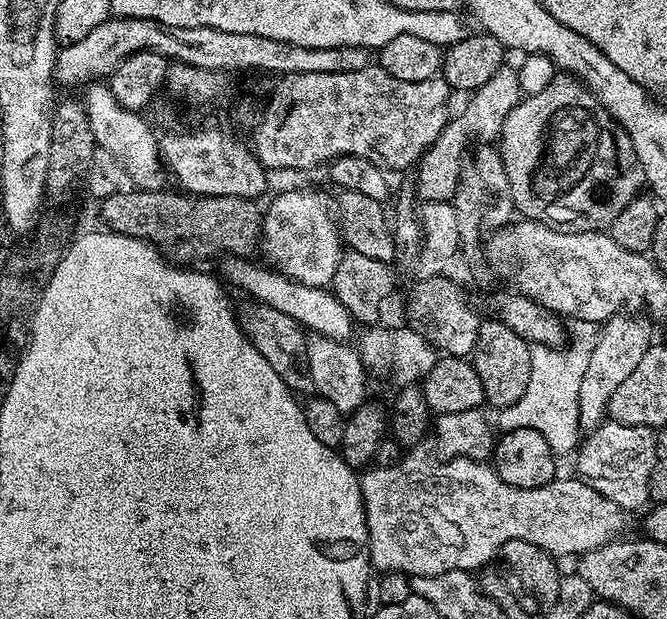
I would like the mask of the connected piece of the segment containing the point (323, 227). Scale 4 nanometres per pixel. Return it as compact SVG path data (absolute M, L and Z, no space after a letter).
M292 188L289 192L278 193L269 202L268 208L266 204L263 209L258 248L269 260L265 261L281 275L306 286L328 288L342 255L340 225L333 205L331 208L320 192L303 192L300 188Z

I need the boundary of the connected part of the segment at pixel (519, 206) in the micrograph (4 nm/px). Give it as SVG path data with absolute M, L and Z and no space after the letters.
M567 74L556 75L550 82L550 86L546 86L546 90L542 90L542 94L524 96L520 103L516 104L506 114L506 120L502 122L502 130L498 137L498 151L502 158L502 166L506 170L506 178L510 182L510 194L512 195L515 211L523 219L537 220L539 224L556 228L560 232L599 232L608 230L611 223L614 222L614 218L617 218L618 214L625 210L627 204L637 197L646 184L644 171L638 162L638 154L634 154L634 146L630 143L626 130L622 130L620 123L594 99L591 92L576 77Z

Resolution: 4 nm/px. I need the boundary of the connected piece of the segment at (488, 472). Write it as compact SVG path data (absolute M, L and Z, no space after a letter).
M416 450L409 452L412 453L409 456L408 453L401 455L400 460L394 465L386 465L384 467L372 466L360 476L360 493L364 499L364 518L368 527L368 558L371 567L375 571L377 568L377 573L403 572L405 576L411 578L413 576L446 574L450 570L472 572L473 570L483 568L485 564L489 563L499 553L502 545L511 540L530 542L534 546L546 550L553 558L561 558L560 556L579 558L585 552L600 548L603 544L611 544L612 541L621 539L627 533L624 532L628 528L629 513L626 509L618 506L618 502L610 502L610 498L598 494L598 490L594 490L586 481L579 478L573 478L573 480L557 478L549 484L543 484L537 488L519 488L518 486L510 486L506 482L502 482L502 478L496 473L495 467L488 462L467 460L461 456L456 460L446 460L443 458L431 460L428 456L419 456Z

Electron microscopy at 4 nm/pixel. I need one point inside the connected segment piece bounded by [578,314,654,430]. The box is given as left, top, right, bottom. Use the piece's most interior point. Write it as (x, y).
(623, 341)

